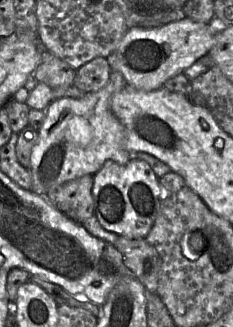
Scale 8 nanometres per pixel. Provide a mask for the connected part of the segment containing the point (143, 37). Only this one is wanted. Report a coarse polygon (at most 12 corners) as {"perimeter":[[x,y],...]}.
{"perimeter":[[212,23],[126,32],[107,60],[153,91],[206,56]]}

